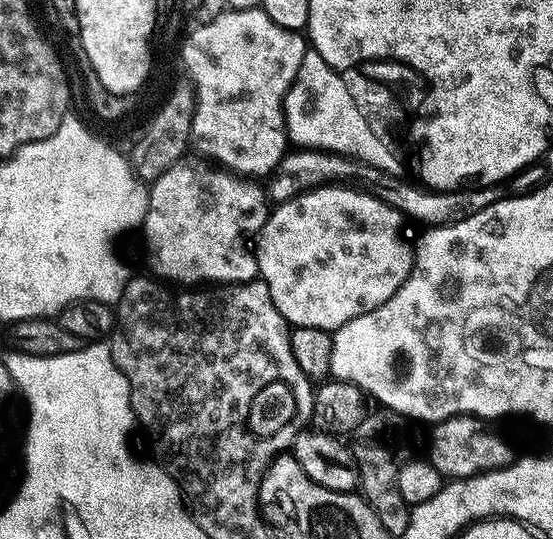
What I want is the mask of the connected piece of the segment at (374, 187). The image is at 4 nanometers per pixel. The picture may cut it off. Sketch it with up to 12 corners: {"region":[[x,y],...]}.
{"region":[[292,149],[272,203],[346,184],[420,227],[448,226],[499,201],[499,186],[428,190],[328,150]]}

